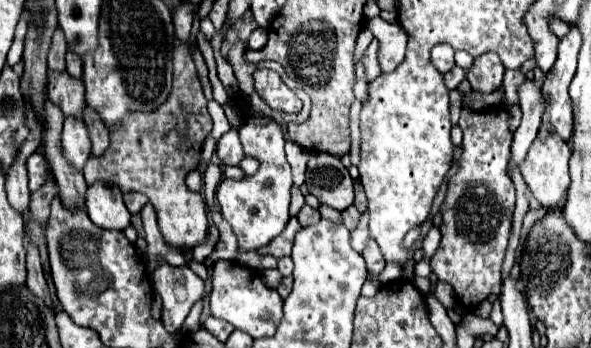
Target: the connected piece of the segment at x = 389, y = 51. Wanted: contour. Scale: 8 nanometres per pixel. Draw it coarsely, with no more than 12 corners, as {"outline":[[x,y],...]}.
{"outline":[[383,18],[365,28],[379,40],[379,66],[393,72],[405,58],[407,32]]}

